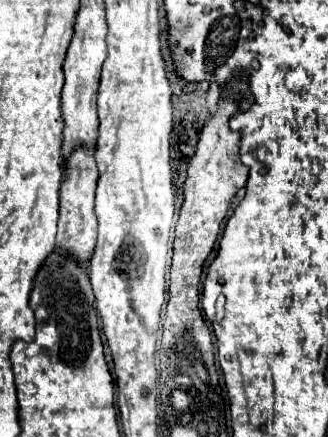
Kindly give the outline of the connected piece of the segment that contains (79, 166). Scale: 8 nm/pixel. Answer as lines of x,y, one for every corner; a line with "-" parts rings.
77,149
67,163
67,173
65,179
61,183
61,207
59,207
59,233
57,233
57,247
67,249
73,257
77,257
83,265
87,265
87,261
93,255
95,249
95,239
97,239
97,215
93,209
93,201
95,201
95,187
97,187
97,165
93,161
93,153
85,151
85,149

